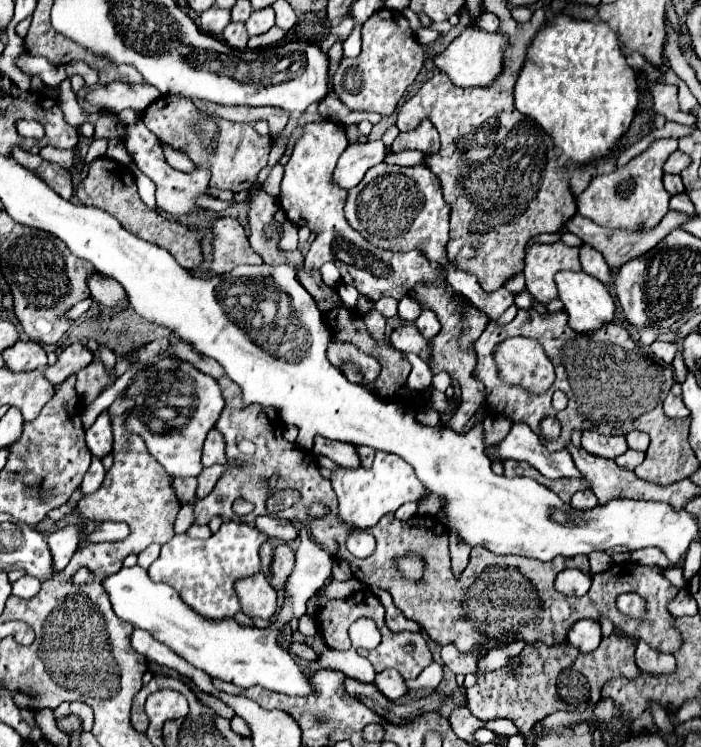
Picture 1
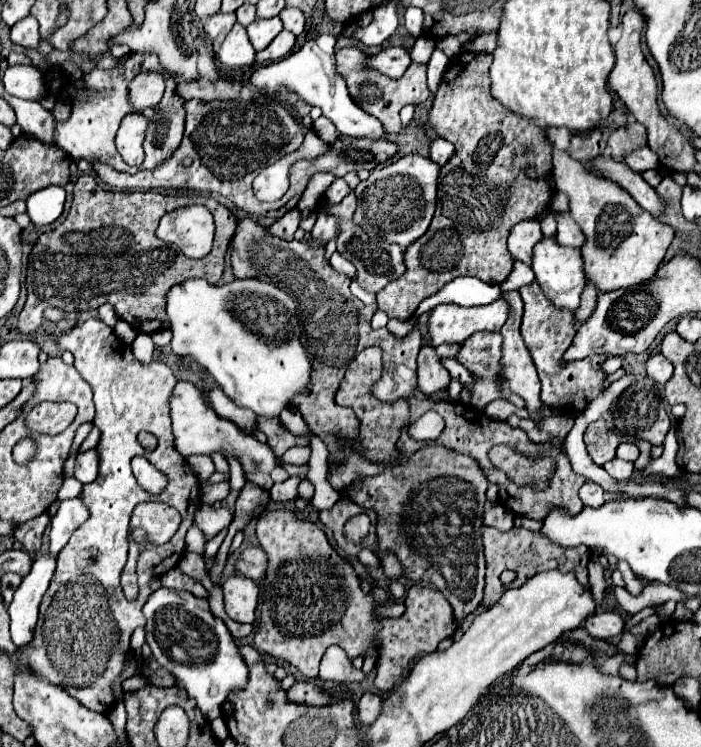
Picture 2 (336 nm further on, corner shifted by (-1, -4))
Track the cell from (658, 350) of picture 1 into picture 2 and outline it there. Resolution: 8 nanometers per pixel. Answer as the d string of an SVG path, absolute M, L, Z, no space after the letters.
M657 353L653 355L649 361L647 361L647 375L657 381L657 383L667 383L669 377L673 375L673 365L669 359L665 359L663 353Z

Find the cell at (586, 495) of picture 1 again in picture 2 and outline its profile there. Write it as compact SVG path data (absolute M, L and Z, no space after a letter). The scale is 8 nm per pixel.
M585 481L585 485L579 491L579 497L581 497L581 501L587 507L599 507L599 505L605 503L605 491L603 491L603 487L593 483L593 481Z

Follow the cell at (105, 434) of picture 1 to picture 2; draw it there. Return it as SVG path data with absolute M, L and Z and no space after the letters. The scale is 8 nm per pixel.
M89 449L89 451L83 451L77 455L77 465L75 465L75 477L81 481L81 483L91 483L97 473L99 473L99 455L97 455L97 449Z

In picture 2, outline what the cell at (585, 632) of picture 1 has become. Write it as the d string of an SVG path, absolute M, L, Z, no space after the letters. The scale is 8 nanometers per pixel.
M597 611L585 619L585 629L593 639L613 639L623 631L623 619L617 613Z

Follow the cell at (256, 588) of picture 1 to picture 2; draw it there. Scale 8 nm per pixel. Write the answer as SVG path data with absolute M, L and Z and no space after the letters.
M233 575L221 585L221 589L225 595L227 615L239 623L253 623L257 601L259 601L257 583L247 577Z

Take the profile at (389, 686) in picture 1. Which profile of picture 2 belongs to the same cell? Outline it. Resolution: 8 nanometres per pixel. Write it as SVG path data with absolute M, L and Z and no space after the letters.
M365 693L357 705L357 717L361 723L365 725L371 725L377 717L379 717L379 711L381 711L381 697L375 695L375 693Z

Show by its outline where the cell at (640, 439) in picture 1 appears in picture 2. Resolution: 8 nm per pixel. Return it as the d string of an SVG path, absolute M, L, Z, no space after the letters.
M621 443L619 447L617 447L617 457L619 459L625 459L625 461L635 461L637 457L639 457L639 449L637 449L637 445L635 443Z

